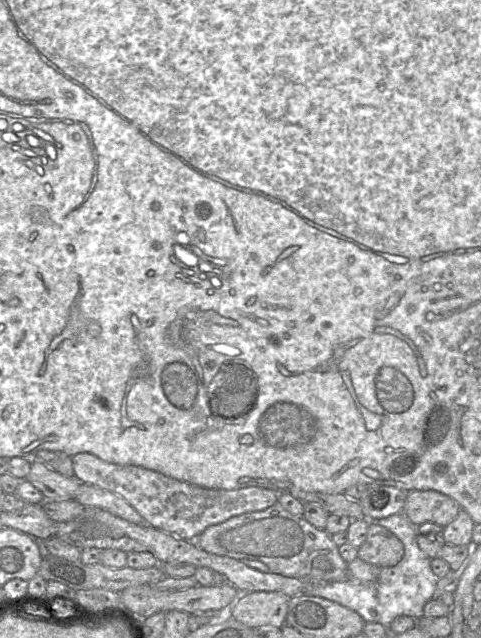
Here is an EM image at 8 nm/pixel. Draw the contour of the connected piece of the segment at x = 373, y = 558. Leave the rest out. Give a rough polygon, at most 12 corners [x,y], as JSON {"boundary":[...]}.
{"boundary":[[370,522],[357,557],[378,568],[398,564],[402,542]]}

